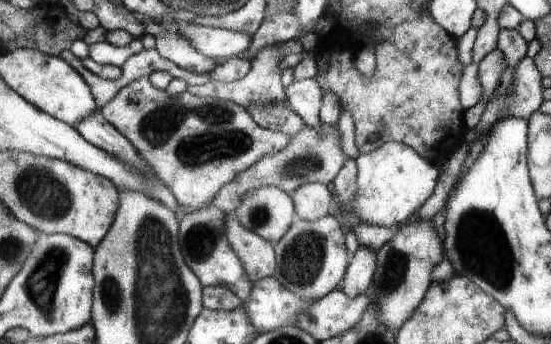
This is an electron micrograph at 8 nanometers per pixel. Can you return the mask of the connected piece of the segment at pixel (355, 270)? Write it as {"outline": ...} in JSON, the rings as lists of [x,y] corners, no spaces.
{"outline":[[[360,246],[352,256],[347,274],[344,275],[337,290],[343,291],[349,298],[369,293],[368,288],[377,268],[376,252],[369,247]]]}

